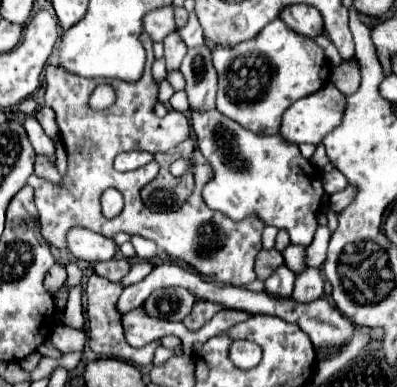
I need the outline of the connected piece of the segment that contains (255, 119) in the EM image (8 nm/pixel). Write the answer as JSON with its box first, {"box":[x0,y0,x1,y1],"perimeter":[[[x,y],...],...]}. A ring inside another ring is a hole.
{"box":[212,20,330,134],"perimeter":[[[272,20],[256,38],[240,42],[232,48],[216,48],[212,50],[214,68],[218,72],[218,96],[216,110],[238,122],[242,128],[248,128],[256,134],[278,134],[282,114],[300,98],[322,88],[324,78],[330,78],[330,64],[324,58],[320,46],[314,40],[294,34],[282,20]]]}

